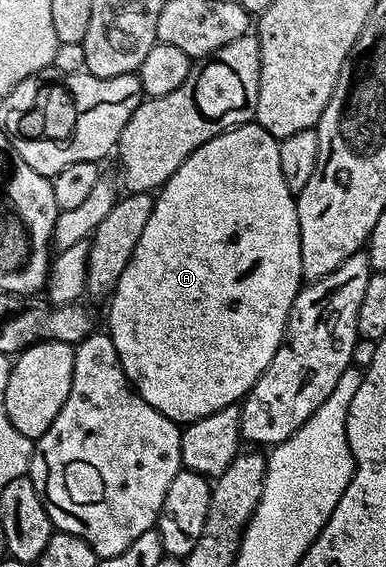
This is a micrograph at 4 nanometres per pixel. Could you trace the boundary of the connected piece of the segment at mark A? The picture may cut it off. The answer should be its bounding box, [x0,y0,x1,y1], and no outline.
[106,123,302,423]

